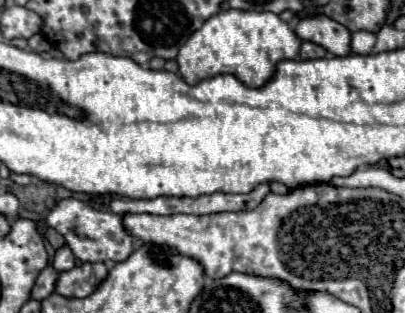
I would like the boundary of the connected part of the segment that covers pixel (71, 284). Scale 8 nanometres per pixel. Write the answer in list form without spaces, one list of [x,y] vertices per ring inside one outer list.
[[[82,263],[80,267],[60,273],[56,293],[64,297],[88,297],[98,289],[104,277],[108,277],[106,263]]]

